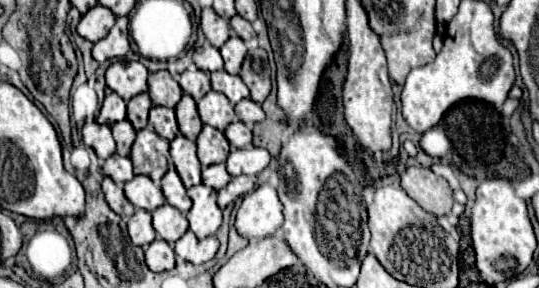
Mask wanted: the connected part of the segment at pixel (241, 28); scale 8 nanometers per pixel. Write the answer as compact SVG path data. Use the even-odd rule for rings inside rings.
M233 16L233 18L231 18L231 28L233 28L235 34L241 36L245 42L251 42L251 40L255 38L255 30L253 30L251 22L247 22L247 20L241 18L241 16Z

